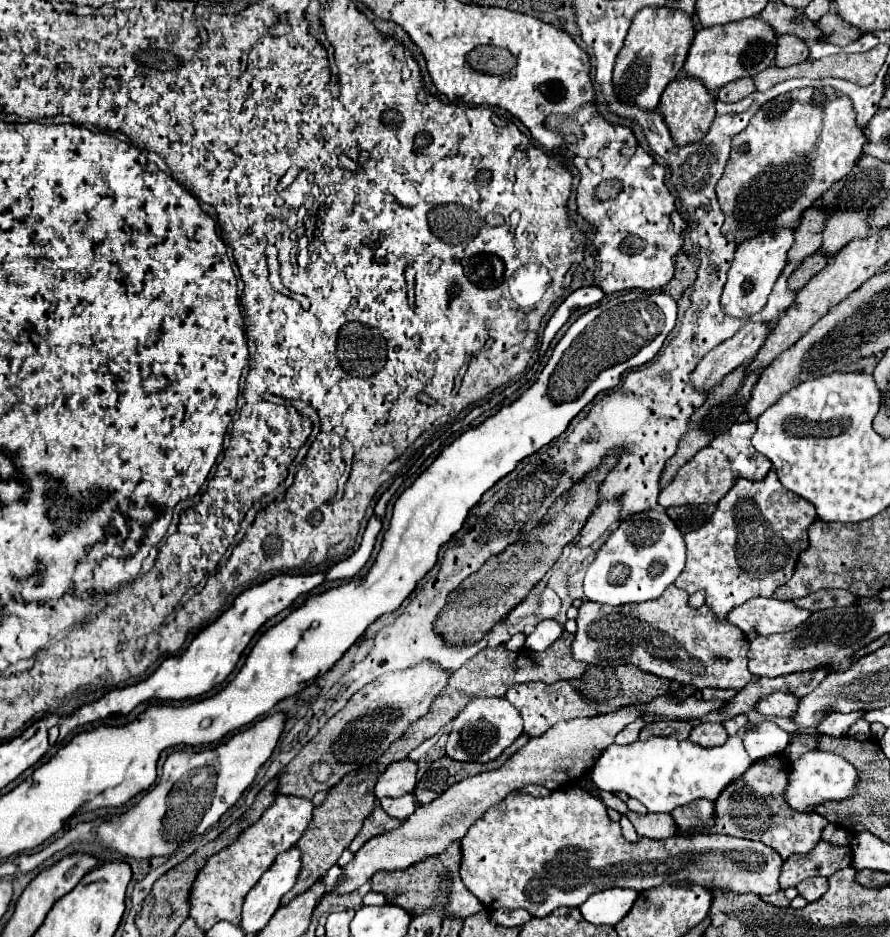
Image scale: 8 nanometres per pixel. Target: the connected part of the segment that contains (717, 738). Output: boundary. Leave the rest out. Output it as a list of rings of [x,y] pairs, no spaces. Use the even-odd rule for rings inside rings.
[[[693,723],[689,739],[703,747],[715,747],[727,741],[727,731],[721,723]]]

